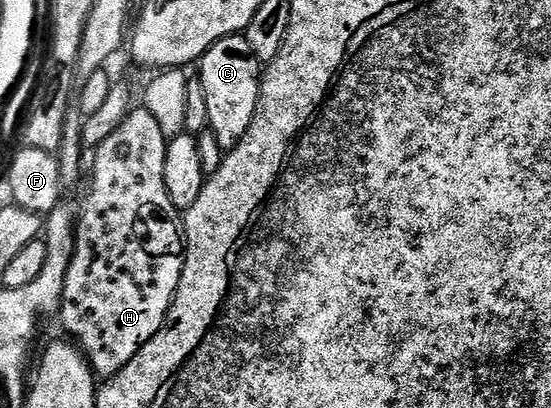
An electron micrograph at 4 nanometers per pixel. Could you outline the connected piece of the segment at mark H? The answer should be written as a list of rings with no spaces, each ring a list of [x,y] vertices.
[[[141,106],[138,112],[130,111],[119,130],[92,153],[93,185],[77,220],[75,254],[63,282],[59,319],[65,327],[64,335],[81,349],[90,368],[101,378],[119,374],[139,354],[141,347],[165,327],[185,265],[179,212],[173,207],[164,182],[166,145],[167,137],[159,130],[159,122]]]

